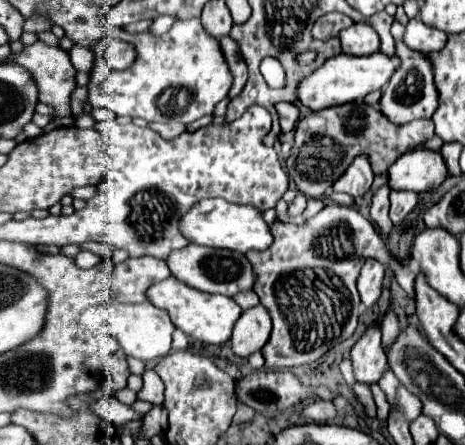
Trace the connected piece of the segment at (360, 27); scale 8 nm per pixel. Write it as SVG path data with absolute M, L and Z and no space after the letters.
M354 23L340 35L342 51L348 55L366 55L380 49L380 37L368 23Z

